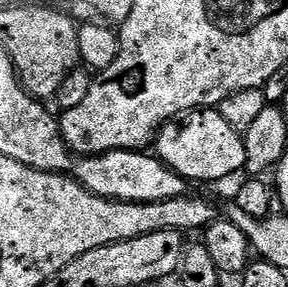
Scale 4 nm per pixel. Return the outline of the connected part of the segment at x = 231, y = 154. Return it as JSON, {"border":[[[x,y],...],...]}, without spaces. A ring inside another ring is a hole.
{"border":[[[200,108],[197,112],[186,112],[184,116],[178,117],[169,121],[167,124],[163,125],[157,133],[157,145],[159,144],[159,149],[157,149],[157,155],[163,163],[169,165],[172,170],[177,174],[181,174],[189,182],[195,182],[195,180],[223,180],[226,176],[231,176],[234,172],[243,172],[247,166],[247,159],[245,158],[245,142],[243,141],[243,132],[239,131],[233,125],[225,120],[215,108]]]}

